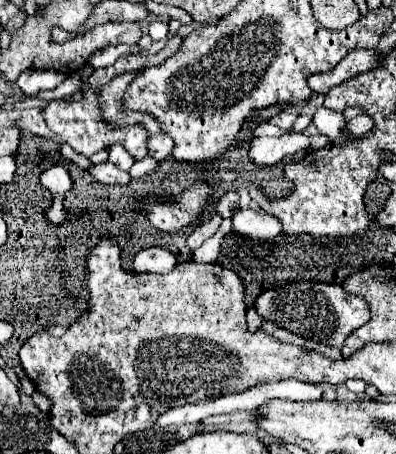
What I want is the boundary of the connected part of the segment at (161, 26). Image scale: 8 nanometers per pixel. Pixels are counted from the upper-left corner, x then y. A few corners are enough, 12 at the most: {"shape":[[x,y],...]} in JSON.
{"shape":[[150,21],[148,35],[152,41],[166,39],[168,23],[166,21]]}

